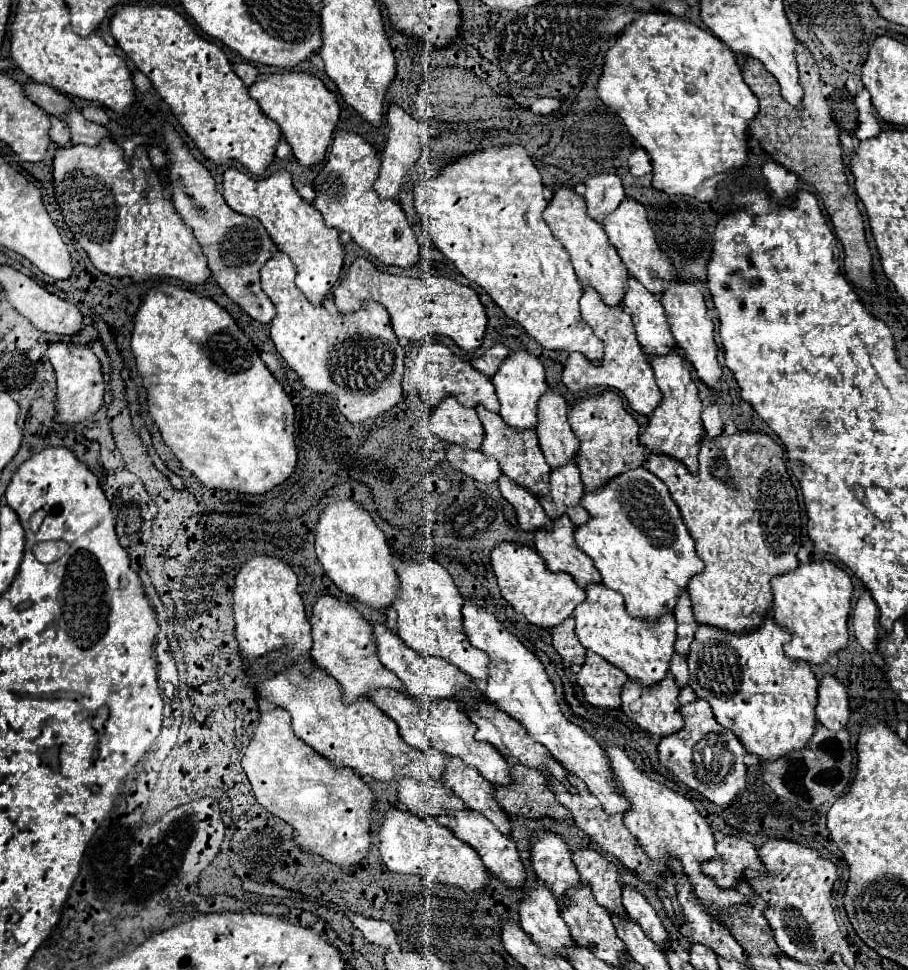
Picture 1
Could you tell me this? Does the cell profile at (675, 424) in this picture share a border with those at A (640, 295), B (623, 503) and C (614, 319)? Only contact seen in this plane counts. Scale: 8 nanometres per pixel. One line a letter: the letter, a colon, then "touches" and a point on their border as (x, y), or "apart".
A: touches (662, 353)
B: apart
C: touches (657, 385)

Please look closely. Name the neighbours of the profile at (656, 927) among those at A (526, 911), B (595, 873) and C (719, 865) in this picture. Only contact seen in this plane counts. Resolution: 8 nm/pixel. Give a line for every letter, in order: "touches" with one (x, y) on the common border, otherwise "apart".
A: apart
B: touches (621, 901)
C: apart

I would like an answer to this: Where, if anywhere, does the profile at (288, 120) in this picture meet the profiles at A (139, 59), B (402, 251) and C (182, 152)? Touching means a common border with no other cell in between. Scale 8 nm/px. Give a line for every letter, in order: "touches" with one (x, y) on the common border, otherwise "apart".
A: touches (264, 112)
B: touches (329, 145)
C: apart

